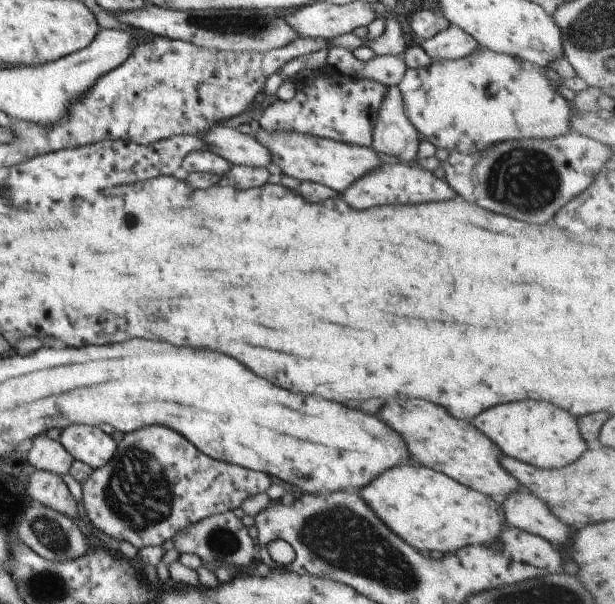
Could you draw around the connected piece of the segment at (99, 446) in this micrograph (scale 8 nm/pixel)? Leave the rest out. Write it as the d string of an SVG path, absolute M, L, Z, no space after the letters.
M67 425L59 433L59 445L74 460L91 467L92 470L103 467L116 452L116 443L97 427L89 425Z

